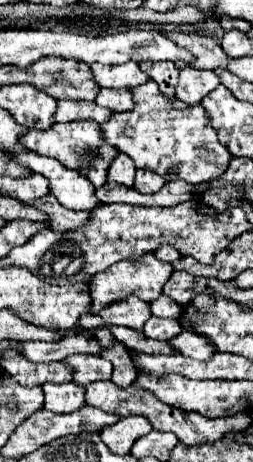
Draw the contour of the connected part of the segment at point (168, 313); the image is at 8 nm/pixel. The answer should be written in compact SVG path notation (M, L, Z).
M161 295L159 299L155 299L151 303L151 313L155 317L163 317L163 319L179 319L181 307L177 307L177 303L173 303L169 297Z

